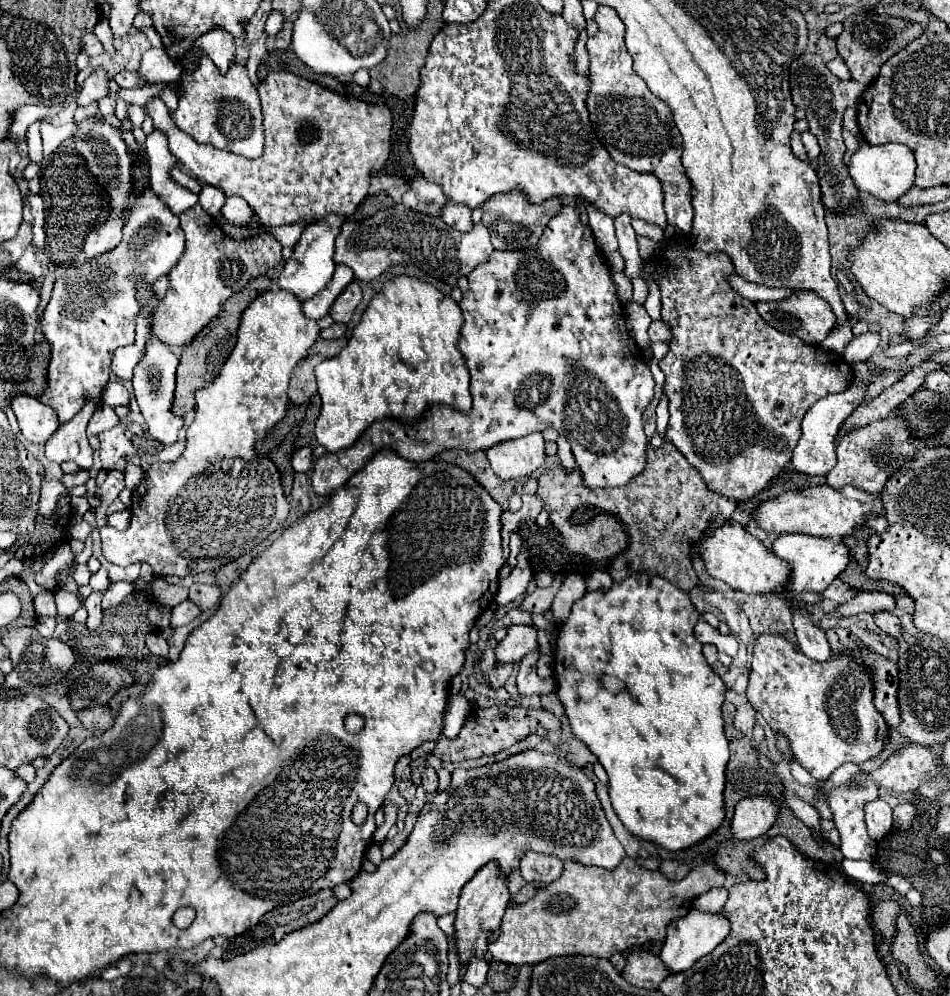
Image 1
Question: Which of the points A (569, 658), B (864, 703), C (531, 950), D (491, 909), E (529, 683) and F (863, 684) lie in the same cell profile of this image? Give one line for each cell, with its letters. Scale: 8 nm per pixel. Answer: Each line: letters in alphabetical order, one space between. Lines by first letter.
A
B F
C
D
E

